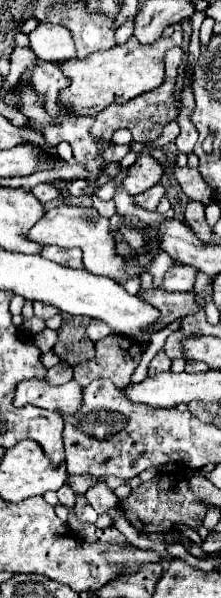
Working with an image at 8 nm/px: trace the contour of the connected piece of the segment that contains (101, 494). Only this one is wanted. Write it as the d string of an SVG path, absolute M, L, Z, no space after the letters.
M97 480L97 484L93 484L87 492L85 492L87 502L97 510L97 514L105 514L111 508L117 508L119 498L115 496L115 492L105 484L105 480Z

